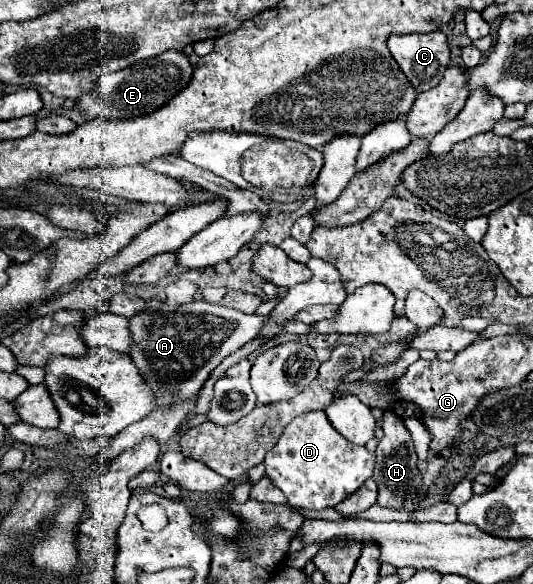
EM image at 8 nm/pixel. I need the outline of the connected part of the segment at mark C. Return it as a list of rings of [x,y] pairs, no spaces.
[[[434,30],[428,34],[402,34],[402,36],[390,36],[388,38],[388,50],[398,62],[400,70],[406,74],[406,78],[412,82],[416,92],[426,92],[434,88],[440,78],[444,76],[446,66],[450,64],[450,48],[448,38],[444,32]]]

